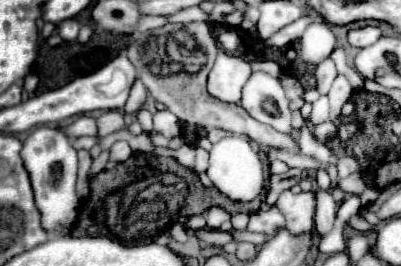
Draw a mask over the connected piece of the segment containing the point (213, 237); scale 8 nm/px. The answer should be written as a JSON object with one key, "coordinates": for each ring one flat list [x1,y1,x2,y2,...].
{"coordinates":[[208,228,198,230,198,232,196,232,196,236,198,236,200,240,204,240,204,242,208,242,208,244,214,244,214,246,224,246,224,244,228,244,228,242,232,242,232,240,234,240,234,236,232,236,230,232,208,230]]}

